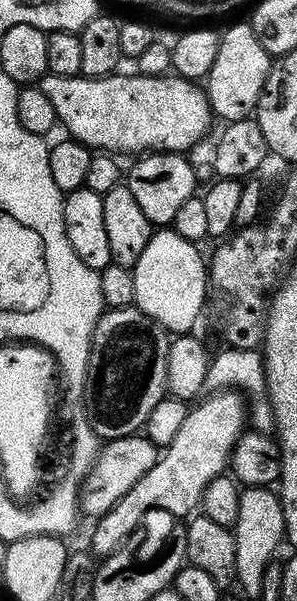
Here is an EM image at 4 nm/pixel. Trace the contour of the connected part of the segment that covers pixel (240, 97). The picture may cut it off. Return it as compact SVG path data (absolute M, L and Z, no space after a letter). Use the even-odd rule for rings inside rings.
M244 21L234 24L233 27L223 28L218 54L206 76L206 94L213 116L217 120L224 119L225 124L249 118L259 104L259 97L273 62L273 56L268 55L262 45L258 45L258 37L254 37L251 22Z

